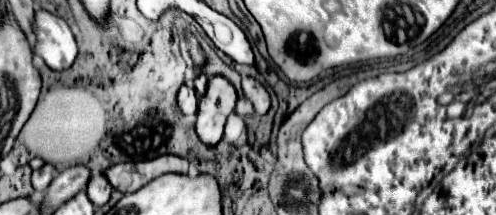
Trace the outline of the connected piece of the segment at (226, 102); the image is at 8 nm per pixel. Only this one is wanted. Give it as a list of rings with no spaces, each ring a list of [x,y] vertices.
[[[221,75],[210,77],[206,93],[200,99],[196,133],[206,145],[216,145],[224,133],[224,123],[236,107],[236,90]]]

